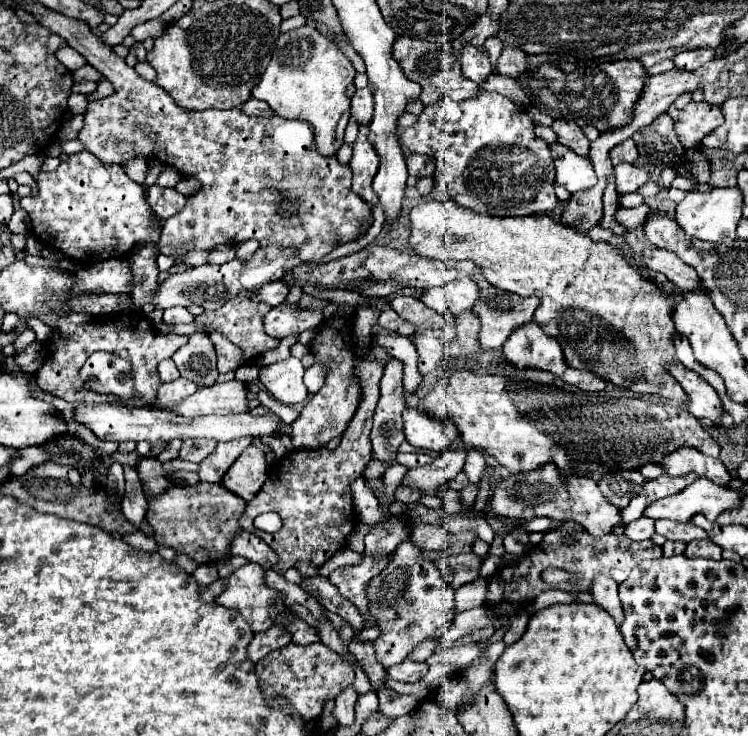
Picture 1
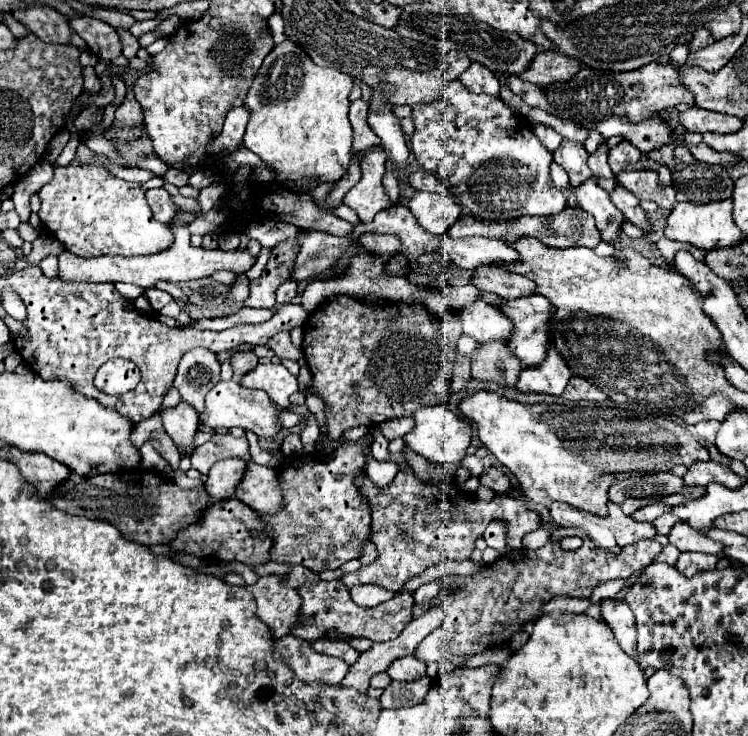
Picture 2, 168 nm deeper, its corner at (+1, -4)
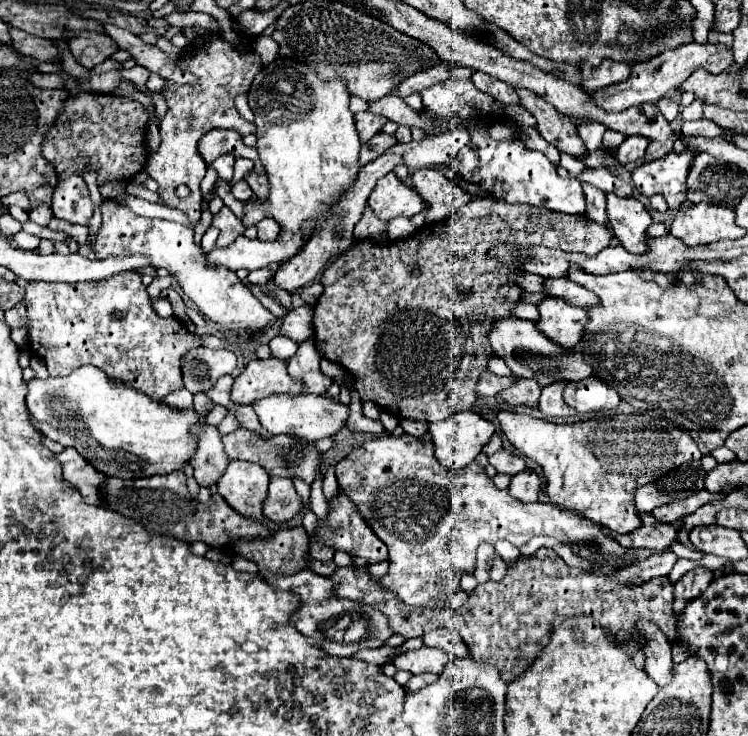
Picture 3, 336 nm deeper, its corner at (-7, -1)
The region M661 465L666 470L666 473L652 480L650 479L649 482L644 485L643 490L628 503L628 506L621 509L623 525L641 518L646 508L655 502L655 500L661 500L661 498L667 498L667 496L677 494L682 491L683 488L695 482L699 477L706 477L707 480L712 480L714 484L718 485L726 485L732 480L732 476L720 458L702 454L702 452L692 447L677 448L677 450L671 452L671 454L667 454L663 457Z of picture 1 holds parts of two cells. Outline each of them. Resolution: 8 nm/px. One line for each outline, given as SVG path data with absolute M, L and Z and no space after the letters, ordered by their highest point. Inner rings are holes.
M692 447L677 448L663 457L661 465L667 475L672 477L695 473L718 485L726 485L732 480L732 476L720 458L702 454Z
M665 473L652 480L650 479L649 482L644 485L643 490L628 503L628 506L621 509L623 525L641 518L646 508L655 502L655 500L661 500L661 498L667 498L667 496L677 494L682 491L683 488L686 488L686 486L692 484L692 482L695 482L697 478L699 478L699 476L695 475L695 473L678 477L672 477Z

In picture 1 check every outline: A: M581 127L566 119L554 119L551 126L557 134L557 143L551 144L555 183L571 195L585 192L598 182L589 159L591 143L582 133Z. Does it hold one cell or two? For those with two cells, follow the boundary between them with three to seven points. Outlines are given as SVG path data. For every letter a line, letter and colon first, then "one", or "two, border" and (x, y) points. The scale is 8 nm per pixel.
A: two, border (557, 143), (559, 142), (588, 158)

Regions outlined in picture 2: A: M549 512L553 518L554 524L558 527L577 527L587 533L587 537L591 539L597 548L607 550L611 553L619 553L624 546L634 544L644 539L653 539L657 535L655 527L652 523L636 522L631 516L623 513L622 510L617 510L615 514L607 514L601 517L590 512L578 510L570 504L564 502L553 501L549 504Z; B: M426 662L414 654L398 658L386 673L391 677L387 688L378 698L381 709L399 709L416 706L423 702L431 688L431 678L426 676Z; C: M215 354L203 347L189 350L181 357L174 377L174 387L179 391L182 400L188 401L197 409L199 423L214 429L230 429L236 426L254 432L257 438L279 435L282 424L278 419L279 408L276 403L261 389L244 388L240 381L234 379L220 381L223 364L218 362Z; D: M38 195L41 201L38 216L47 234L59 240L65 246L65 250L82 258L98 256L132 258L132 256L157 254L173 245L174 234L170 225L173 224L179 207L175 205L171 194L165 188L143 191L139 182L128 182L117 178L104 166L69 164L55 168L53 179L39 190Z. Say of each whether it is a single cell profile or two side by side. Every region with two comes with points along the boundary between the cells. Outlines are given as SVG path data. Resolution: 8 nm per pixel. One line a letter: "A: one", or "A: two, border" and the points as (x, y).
A: one
B: two, border (425, 675), (410, 681), (392, 681)
C: two, border (219, 380), (205, 395), (204, 406), (199, 413)
D: two, border (146, 191), (145, 200), (152, 214), (159, 221), (169, 225)

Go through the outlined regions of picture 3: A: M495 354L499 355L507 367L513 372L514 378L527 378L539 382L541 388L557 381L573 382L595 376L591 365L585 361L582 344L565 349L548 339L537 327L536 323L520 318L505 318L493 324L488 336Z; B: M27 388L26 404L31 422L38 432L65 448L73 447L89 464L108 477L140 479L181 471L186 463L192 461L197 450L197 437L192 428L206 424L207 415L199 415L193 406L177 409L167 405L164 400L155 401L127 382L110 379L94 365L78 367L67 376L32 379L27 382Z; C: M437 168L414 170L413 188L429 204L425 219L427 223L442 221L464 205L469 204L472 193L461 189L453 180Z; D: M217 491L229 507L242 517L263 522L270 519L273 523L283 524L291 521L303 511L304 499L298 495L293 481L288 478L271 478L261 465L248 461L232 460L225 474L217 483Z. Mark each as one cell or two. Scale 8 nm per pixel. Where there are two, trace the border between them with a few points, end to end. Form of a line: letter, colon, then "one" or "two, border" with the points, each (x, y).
A: one
B: one
C: one
D: two, border (272, 478), (268, 483), (267, 494), (262, 504), (262, 513), (266, 517)

